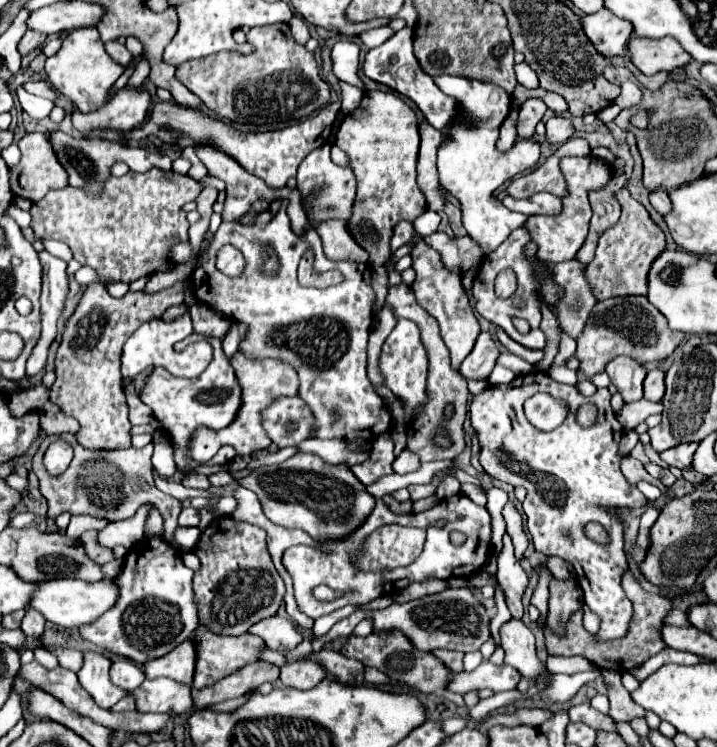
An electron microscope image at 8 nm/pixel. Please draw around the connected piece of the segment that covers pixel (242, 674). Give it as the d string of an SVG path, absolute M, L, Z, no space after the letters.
M252 662L242 666L240 670L220 678L214 686L206 686L202 689L192 689L194 710L202 710L214 704L220 704L230 698L238 698L250 688L258 688L264 682L274 682L280 674L280 668L270 662Z

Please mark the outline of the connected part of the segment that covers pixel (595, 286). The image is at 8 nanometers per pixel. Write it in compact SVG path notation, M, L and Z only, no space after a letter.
M626 188L618 192L618 200L622 206L622 216L610 231L605 231L600 236L596 256L586 266L586 280L596 300L606 300L612 296L644 296L648 290L646 274L650 270L650 264L666 246L662 230L650 220L646 208L634 200Z

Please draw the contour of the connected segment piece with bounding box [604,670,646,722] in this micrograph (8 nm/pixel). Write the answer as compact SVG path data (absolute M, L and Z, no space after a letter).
M604 672L604 682L610 684L608 698L610 698L610 718L616 722L630 722L634 718L646 718L646 710L642 706L634 706L630 702L630 692L620 682L620 672Z

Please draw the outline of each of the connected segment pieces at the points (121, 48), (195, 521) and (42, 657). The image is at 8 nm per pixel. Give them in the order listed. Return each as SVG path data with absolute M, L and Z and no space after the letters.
M108 42L108 44L106 44L106 52L108 52L118 64L124 67L133 59L132 54L128 51L125 44L118 44L118 42Z
M182 510L180 518L178 518L180 526L198 526L200 524L200 516L198 510Z
M36 648L34 654L36 654L36 660L38 660L42 666L46 666L46 668L56 668L56 666L58 666L58 658L56 658L52 652L48 652L48 650L44 650L44 648Z

